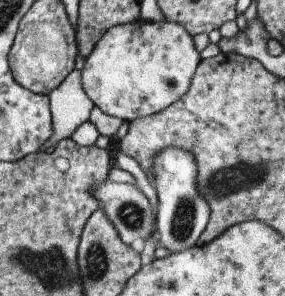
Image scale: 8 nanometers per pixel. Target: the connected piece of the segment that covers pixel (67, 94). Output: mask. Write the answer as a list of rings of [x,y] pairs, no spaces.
[[[73,70],[65,80],[49,94],[53,134],[44,142],[39,151],[55,146],[60,140],[71,137],[75,130],[89,120],[93,101],[85,94],[82,74]]]

